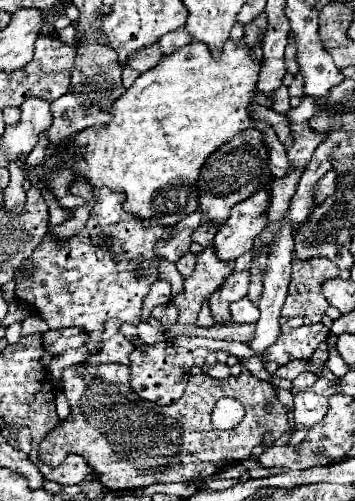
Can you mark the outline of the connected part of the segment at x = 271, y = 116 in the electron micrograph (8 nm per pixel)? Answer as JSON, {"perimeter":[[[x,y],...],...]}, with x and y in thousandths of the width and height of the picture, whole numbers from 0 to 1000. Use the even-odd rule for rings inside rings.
{"perimeter":[[[704,210],[699,222],[704,222],[704,234],[710,234],[710,238],[744,238],[744,242],[772,257],[772,265],[783,269],[783,277],[789,277],[806,293],[823,289],[817,246],[811,246],[811,238],[806,238],[800,230],[777,226],[777,222],[761,218],[761,214],[721,214],[721,210]]]}

